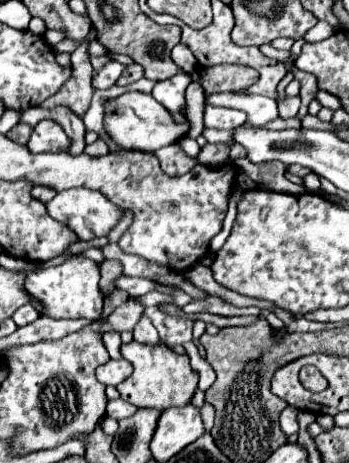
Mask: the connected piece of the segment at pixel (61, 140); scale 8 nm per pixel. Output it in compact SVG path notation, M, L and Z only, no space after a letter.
M42 120L34 126L28 148L32 152L58 152L58 150L68 150L70 142L68 136L64 134L62 126L52 122L52 120Z

